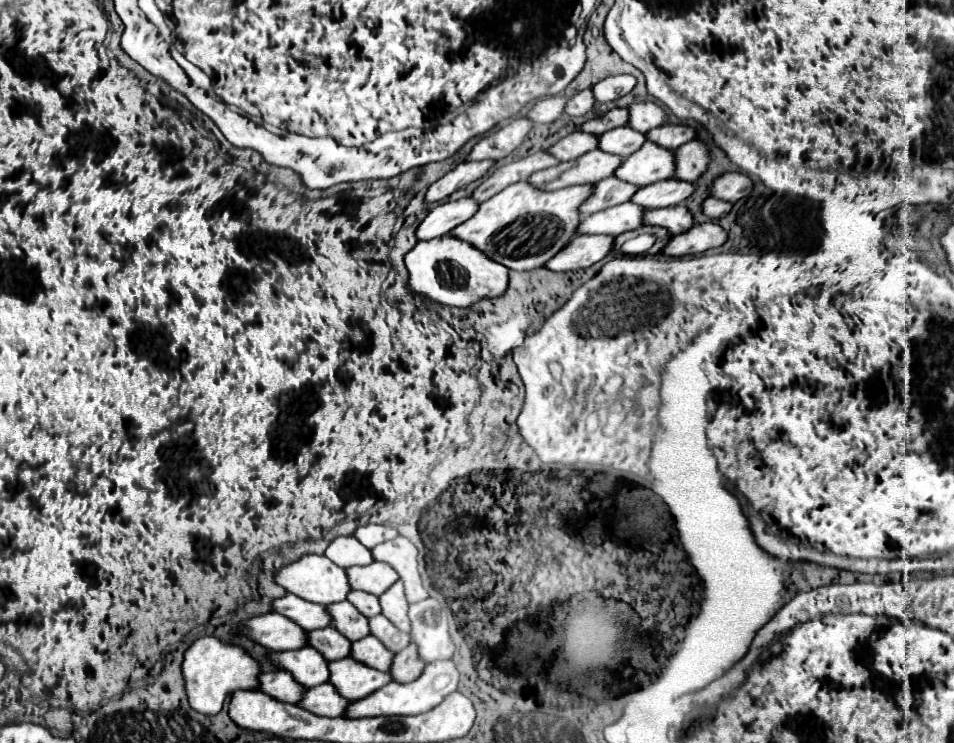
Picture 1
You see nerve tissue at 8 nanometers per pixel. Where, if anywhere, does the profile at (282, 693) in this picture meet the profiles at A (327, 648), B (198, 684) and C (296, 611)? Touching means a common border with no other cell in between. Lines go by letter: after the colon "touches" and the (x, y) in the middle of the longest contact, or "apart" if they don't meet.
A: apart
B: touches (256, 680)
C: apart

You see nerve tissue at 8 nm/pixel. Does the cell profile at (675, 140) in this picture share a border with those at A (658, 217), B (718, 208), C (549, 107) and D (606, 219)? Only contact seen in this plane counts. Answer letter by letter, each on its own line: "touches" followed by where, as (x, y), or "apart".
A: apart
B: apart
C: apart
D: apart

